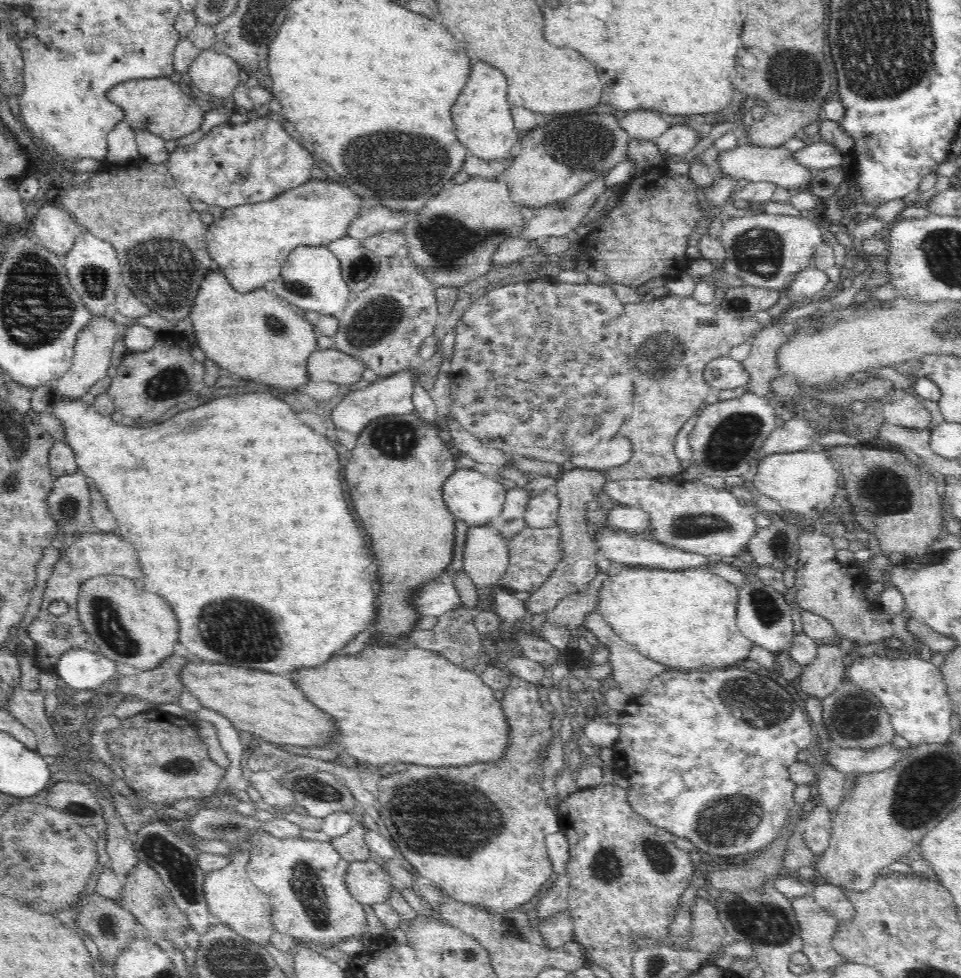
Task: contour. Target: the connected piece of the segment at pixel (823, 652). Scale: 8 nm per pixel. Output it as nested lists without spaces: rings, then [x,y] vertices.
[[[819,644],[818,654],[803,668],[796,685],[803,696],[820,700],[831,695],[836,687],[844,682],[846,664],[844,651],[838,645]]]

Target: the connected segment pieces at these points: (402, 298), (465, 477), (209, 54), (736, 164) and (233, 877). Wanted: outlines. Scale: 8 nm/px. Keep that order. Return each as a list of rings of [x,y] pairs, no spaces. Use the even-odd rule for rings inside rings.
[[[404,252],[381,257],[375,281],[366,290],[355,294],[338,315],[339,325],[333,334],[331,348],[361,360],[365,368],[370,368],[376,375],[394,375],[411,366],[417,361],[419,348],[424,339],[432,335],[436,328],[439,314],[436,308],[435,289],[436,287],[423,275],[423,270],[420,270]]]
[[[457,468],[443,484],[445,505],[457,521],[463,521],[468,527],[493,523],[502,512],[506,493],[506,487],[498,482],[497,477],[487,477],[472,468]]]
[[[205,49],[187,70],[194,90],[215,101],[229,102],[240,82],[239,64],[229,56]]]
[[[750,144],[737,146],[732,150],[720,151],[718,166],[723,176],[734,180],[748,180],[748,182],[770,182],[784,189],[794,191],[799,188],[806,188],[812,180],[813,171],[804,168],[796,162],[793,153],[781,146],[754,146]]]
[[[249,848],[238,849],[228,866],[210,871],[204,880],[204,897],[210,913],[220,922],[228,924],[240,937],[254,942],[254,945],[266,947],[270,944],[272,934],[275,934],[272,926],[272,905],[269,897],[254,886],[248,877],[250,854]]]

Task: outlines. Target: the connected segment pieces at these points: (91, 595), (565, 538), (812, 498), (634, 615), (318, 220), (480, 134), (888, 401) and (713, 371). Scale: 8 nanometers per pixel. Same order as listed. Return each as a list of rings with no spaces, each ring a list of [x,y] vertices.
[[[100,575],[89,578],[87,581],[82,582],[80,585],[80,592],[77,596],[77,613],[78,618],[82,627],[82,630],[88,634],[90,640],[95,642],[96,648],[98,648],[98,653],[110,660],[113,660],[120,666],[123,670],[132,670],[132,671],[148,671],[154,670],[164,662],[168,656],[172,655],[174,652],[174,646],[179,644],[179,628],[178,628],[178,619],[174,614],[174,611],[168,606],[168,602],[164,600],[164,598],[160,598],[160,596],[156,596],[156,594],[148,594],[148,592],[144,592],[144,590],[140,590],[138,586],[136,586],[136,582],[134,579],[129,579],[126,577],[119,577],[116,575]]]
[[[565,467],[561,477],[557,480],[553,489],[560,499],[559,516],[556,520],[556,526],[560,532],[560,547],[562,547],[562,558],[558,560],[556,568],[552,570],[550,578],[540,586],[540,590],[531,593],[525,600],[527,614],[523,623],[531,620],[534,614],[550,612],[562,598],[570,595],[572,592],[582,590],[586,584],[590,584],[596,574],[598,574],[599,552],[596,544],[592,541],[592,530],[585,521],[586,503],[596,499],[600,490],[605,484],[605,471],[594,469],[574,469]]]
[[[824,450],[772,454],[760,458],[756,465],[758,468],[750,481],[751,486],[754,491],[776,500],[784,508],[785,516],[798,513],[816,520],[826,507],[838,499],[841,488],[838,483],[840,472]]]
[[[625,567],[604,581],[598,592],[596,606],[613,631],[622,640],[635,646],[640,654],[660,662],[669,669],[718,670],[722,666],[735,664],[737,660],[748,659],[754,645],[752,640],[748,640],[738,630],[737,602],[738,587],[713,572],[706,572],[706,570],[680,572],[680,570]]]
[[[317,174],[313,180],[272,200],[225,209],[222,218],[209,225],[207,249],[232,288],[247,293],[275,281],[286,258],[298,246],[327,245],[346,236],[348,226],[368,208],[367,204],[350,187],[332,180],[324,182]]]
[[[476,62],[472,64],[468,82],[460,92],[460,98],[452,106],[452,120],[460,144],[466,146],[470,154],[487,161],[514,156],[519,146],[521,133],[515,129],[511,107],[506,98],[506,78],[500,70]]]
[[[900,388],[892,389],[881,400],[881,412],[886,423],[908,429],[929,429],[932,421],[914,390],[906,393]]]
[[[729,355],[711,360],[704,369],[703,377],[713,392],[744,387],[750,382],[748,371],[743,364]]]

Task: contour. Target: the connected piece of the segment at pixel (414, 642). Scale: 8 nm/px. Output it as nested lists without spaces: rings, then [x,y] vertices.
[[[456,607],[454,610],[444,612],[442,616],[438,617],[435,626],[429,630],[410,629],[405,638],[407,647],[418,647],[426,650],[433,650],[450,662],[462,666],[463,662],[475,658],[481,650],[483,637],[476,627],[474,627],[475,612],[473,609],[467,607]]]

